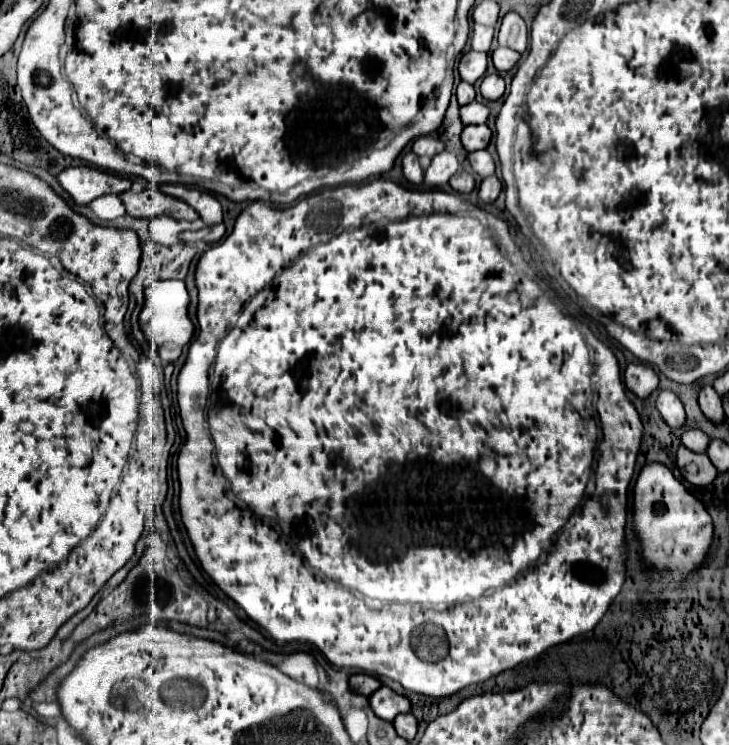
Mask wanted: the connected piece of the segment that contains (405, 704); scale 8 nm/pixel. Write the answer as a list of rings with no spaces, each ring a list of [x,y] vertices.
[[[381,687],[377,689],[371,697],[369,697],[369,703],[371,703],[371,709],[377,717],[385,719],[385,721],[393,721],[395,715],[399,713],[407,713],[411,703],[407,697],[403,695],[397,695],[393,689],[389,687]]]

